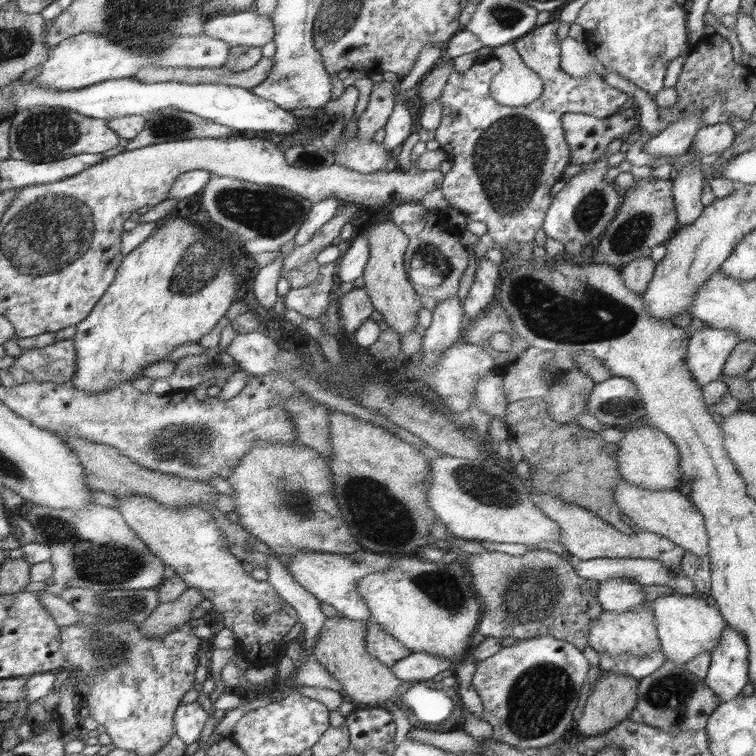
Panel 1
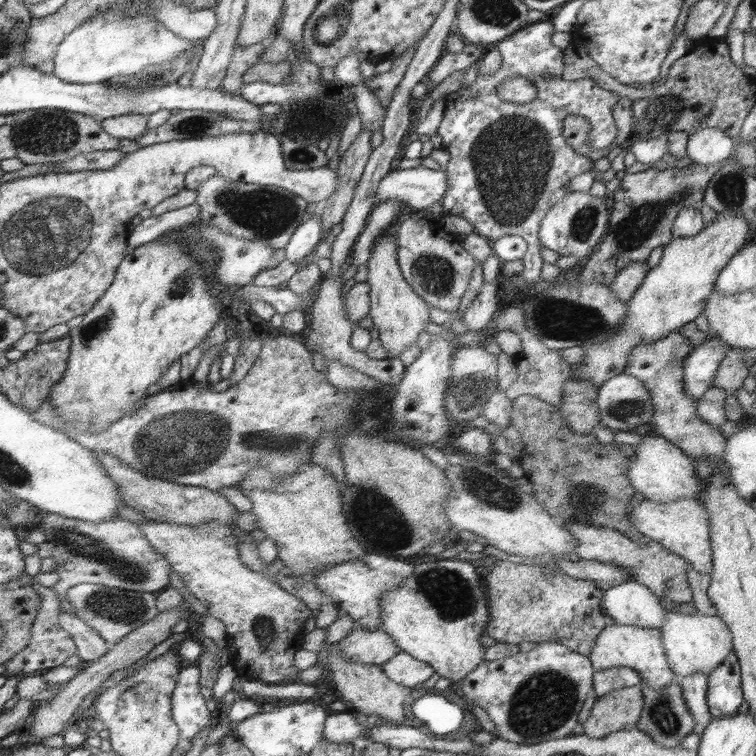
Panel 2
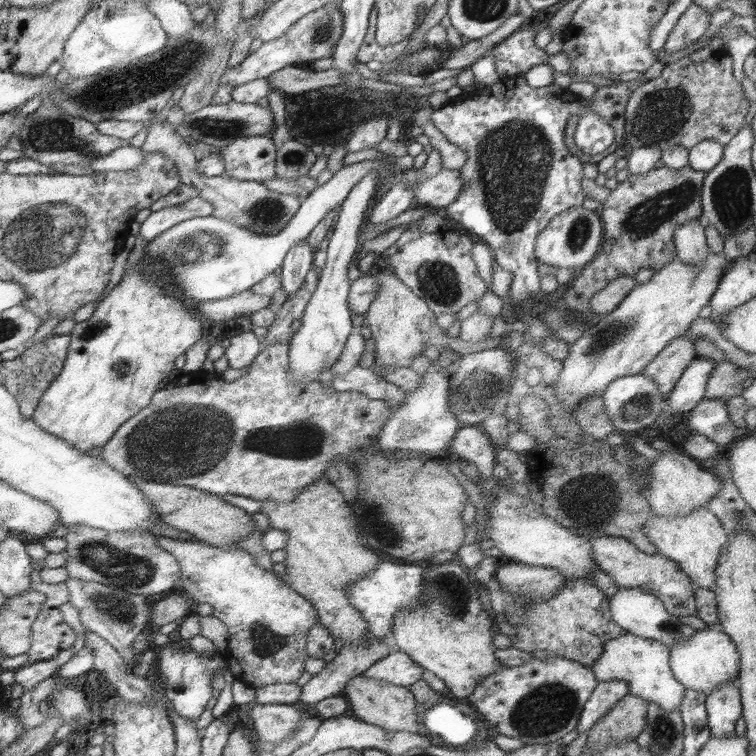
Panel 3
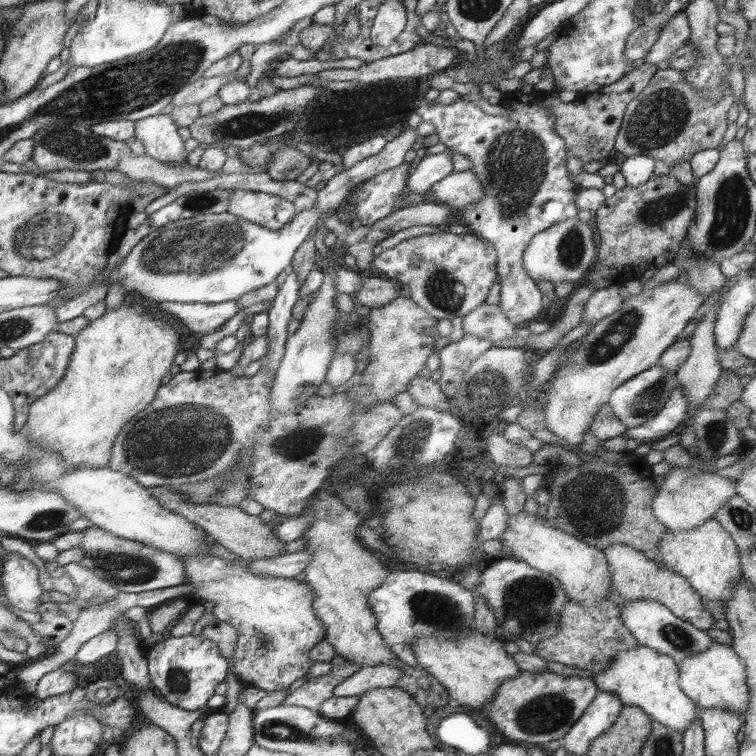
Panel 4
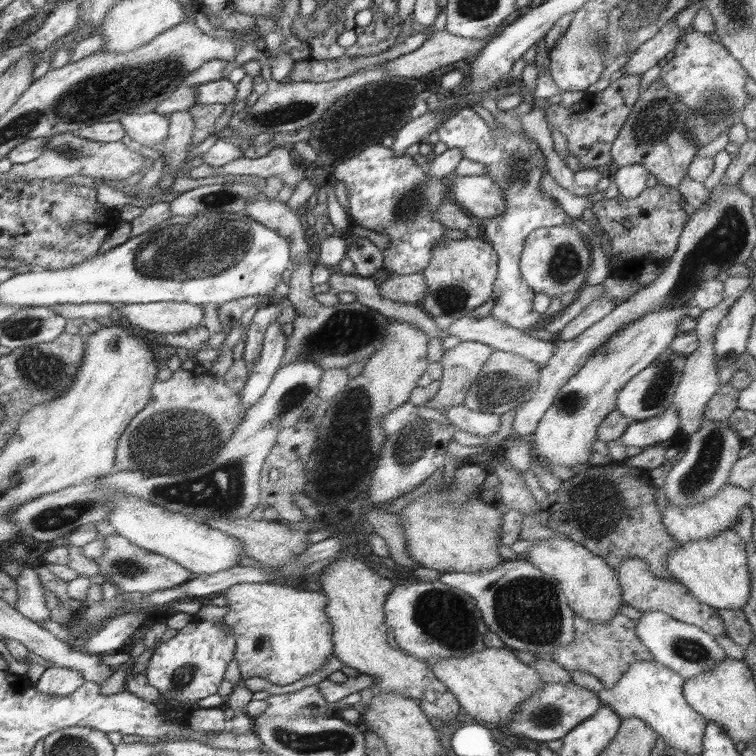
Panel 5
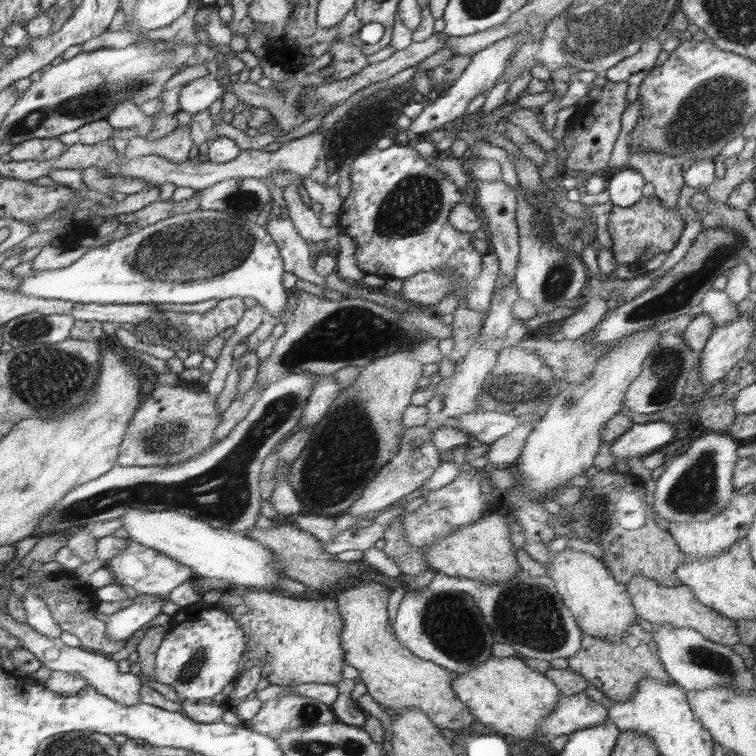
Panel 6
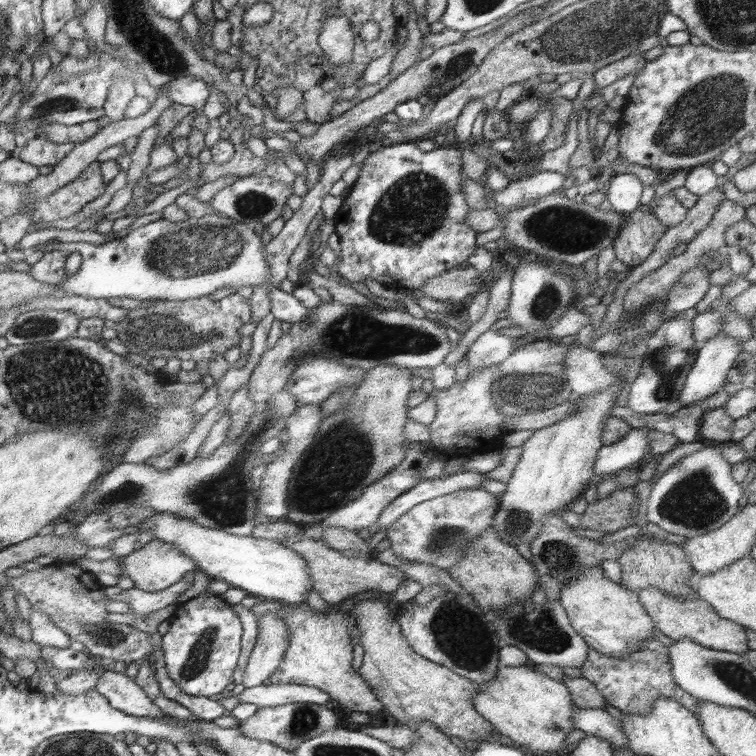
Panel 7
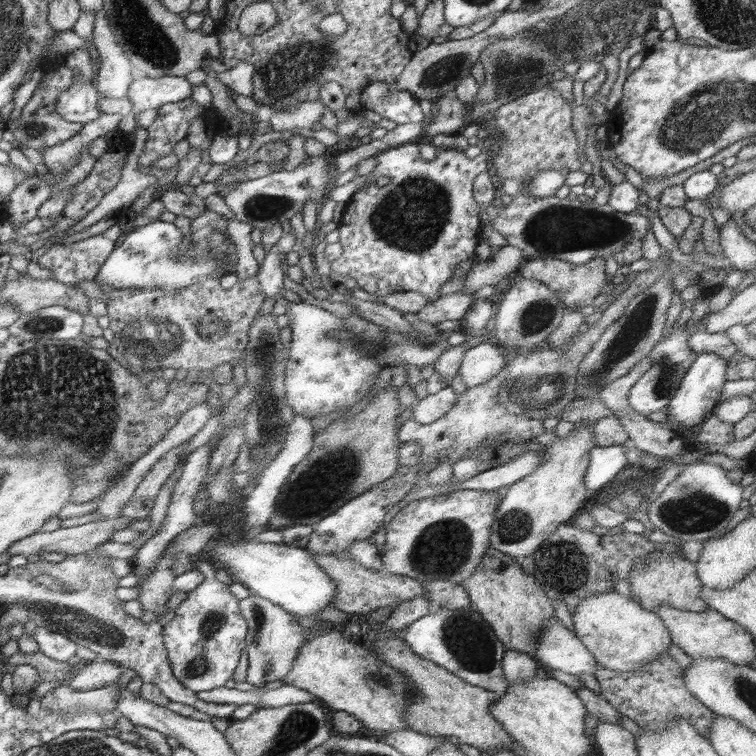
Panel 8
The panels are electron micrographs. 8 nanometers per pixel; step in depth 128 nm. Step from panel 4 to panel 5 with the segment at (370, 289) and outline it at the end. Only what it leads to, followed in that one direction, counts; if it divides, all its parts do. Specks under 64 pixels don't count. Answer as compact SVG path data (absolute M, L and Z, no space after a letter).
M422 273L393 275L380 282L379 291L383 297L402 304L420 304L427 295L428 285Z

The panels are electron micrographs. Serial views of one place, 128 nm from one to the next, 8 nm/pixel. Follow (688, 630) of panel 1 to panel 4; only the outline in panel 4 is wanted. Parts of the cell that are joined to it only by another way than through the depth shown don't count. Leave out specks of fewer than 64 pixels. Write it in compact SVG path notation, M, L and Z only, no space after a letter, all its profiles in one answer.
M712 642L706 652L691 654L679 665L680 678L684 694L688 695L699 708L721 708L744 717L748 710L749 688L746 684L746 668L730 646Z

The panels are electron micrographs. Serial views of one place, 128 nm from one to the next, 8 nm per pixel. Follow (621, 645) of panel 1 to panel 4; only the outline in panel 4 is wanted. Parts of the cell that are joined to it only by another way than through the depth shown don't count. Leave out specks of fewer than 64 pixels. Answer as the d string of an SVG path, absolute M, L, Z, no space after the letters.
M638 644L636 649L620 651L612 659L608 670L595 674L594 683L598 690L613 692L623 704L637 706L651 720L657 720L660 724L683 734L691 724L695 724L697 718L702 718L702 712L699 713L697 704L684 694L679 678L679 666L673 658Z

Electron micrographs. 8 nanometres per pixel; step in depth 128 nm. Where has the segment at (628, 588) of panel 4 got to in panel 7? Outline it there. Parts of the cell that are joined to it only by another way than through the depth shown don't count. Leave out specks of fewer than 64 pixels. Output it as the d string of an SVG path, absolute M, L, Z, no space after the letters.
M649 586L641 592L638 592L640 602L643 603L644 610L651 616L652 622L655 622L656 630L672 641L680 639L690 639L690 641L707 647L712 650L724 650L743 655L748 651L746 629L741 625L721 618L716 613L710 603L701 600L698 595L691 594L690 597L682 599L674 598L671 595L664 594L662 590Z

